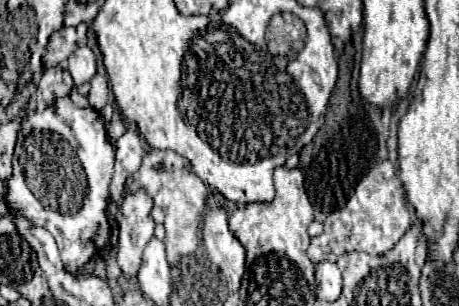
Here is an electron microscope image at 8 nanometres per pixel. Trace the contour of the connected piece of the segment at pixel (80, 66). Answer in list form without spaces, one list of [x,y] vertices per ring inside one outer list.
[[[90,47],[76,49],[66,61],[66,69],[70,71],[76,87],[82,85],[84,81],[90,81],[96,73],[96,55],[94,55],[94,51]]]

